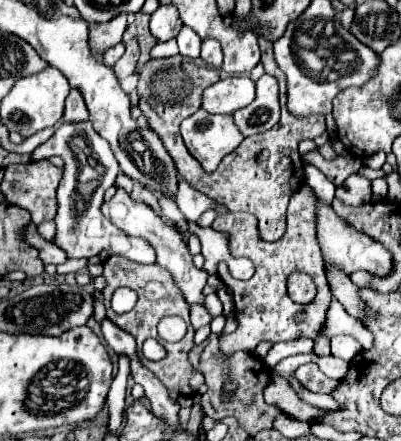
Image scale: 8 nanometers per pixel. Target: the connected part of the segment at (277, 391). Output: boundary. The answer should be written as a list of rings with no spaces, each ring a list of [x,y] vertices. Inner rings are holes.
[[[271,376],[269,384],[267,384],[263,391],[263,396],[267,404],[279,406],[283,412],[291,414],[297,420],[307,422],[315,414],[323,416],[323,410],[321,408],[315,408],[315,406],[299,400],[299,397],[287,380],[280,376]]]

